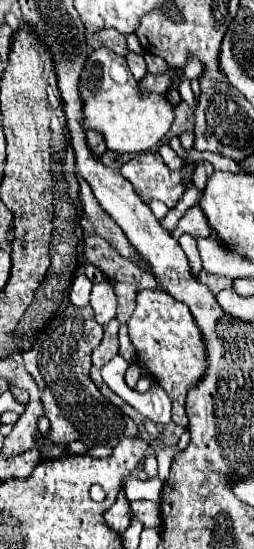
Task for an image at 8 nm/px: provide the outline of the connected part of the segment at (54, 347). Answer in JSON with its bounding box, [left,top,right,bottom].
[23,304,139,446]

